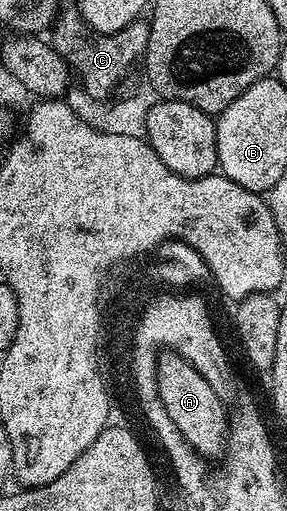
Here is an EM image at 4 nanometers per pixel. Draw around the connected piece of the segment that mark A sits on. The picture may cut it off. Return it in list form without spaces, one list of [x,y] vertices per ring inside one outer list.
[[[165,350],[157,358],[158,396],[183,438],[206,458],[220,457],[226,451],[230,417],[221,401],[222,393],[212,388],[207,379],[177,352]]]

